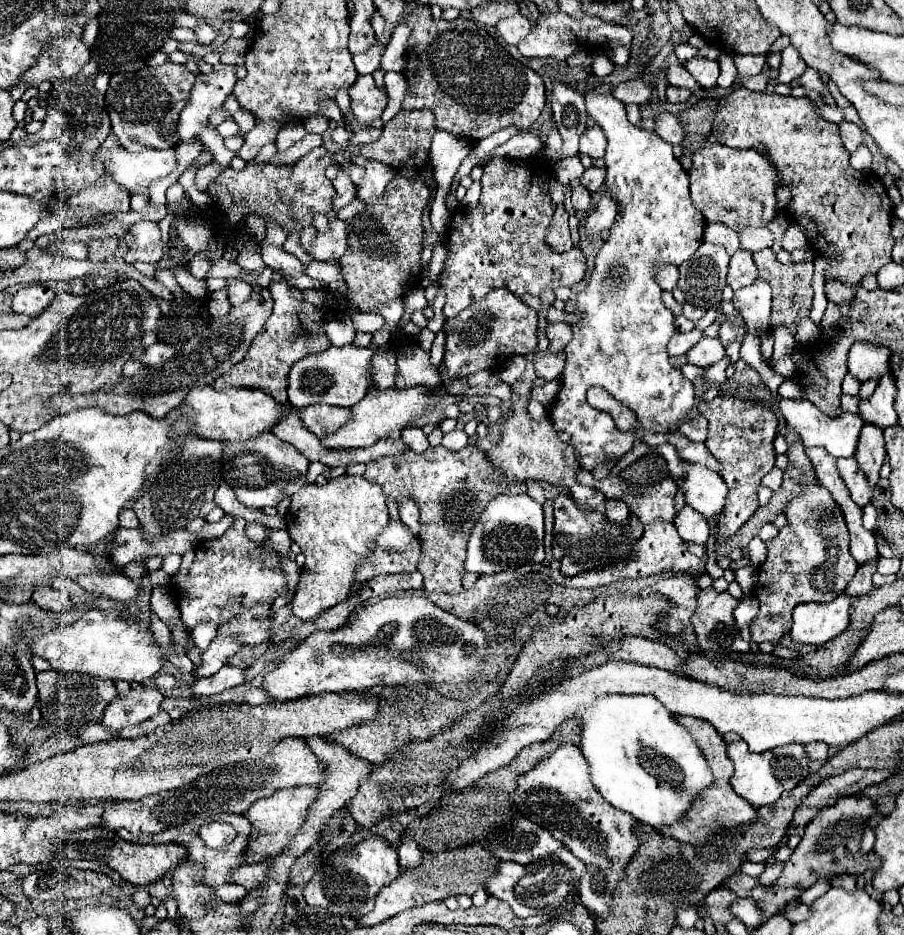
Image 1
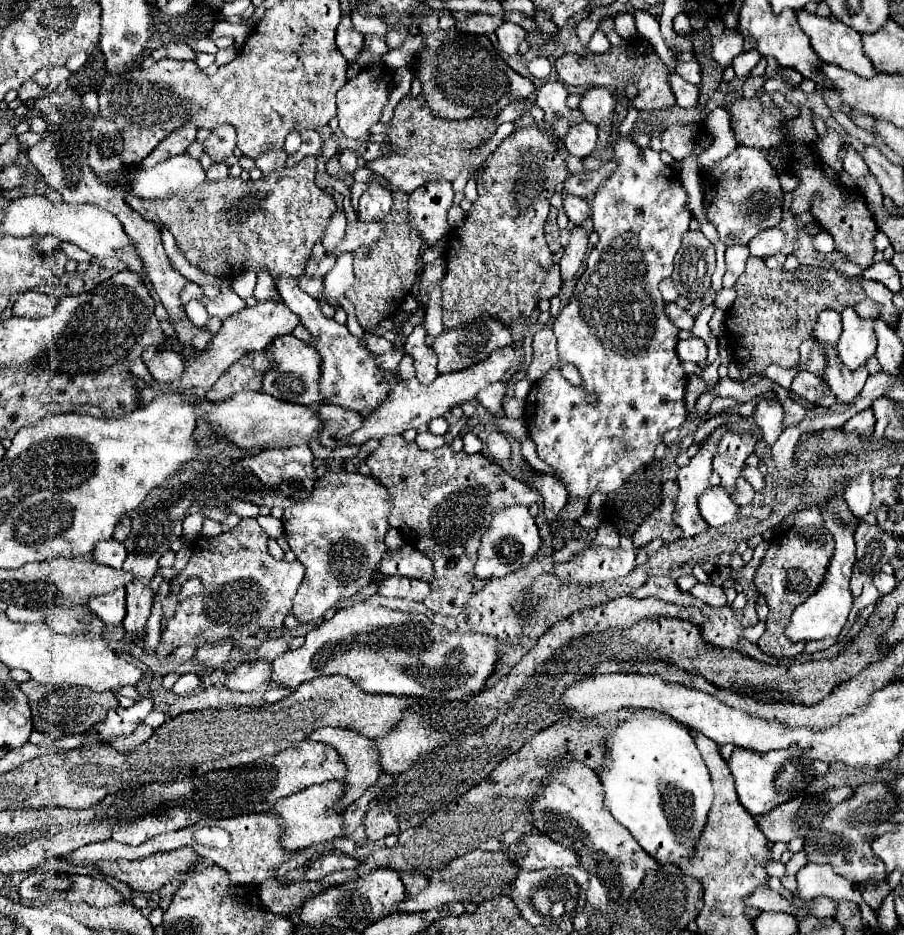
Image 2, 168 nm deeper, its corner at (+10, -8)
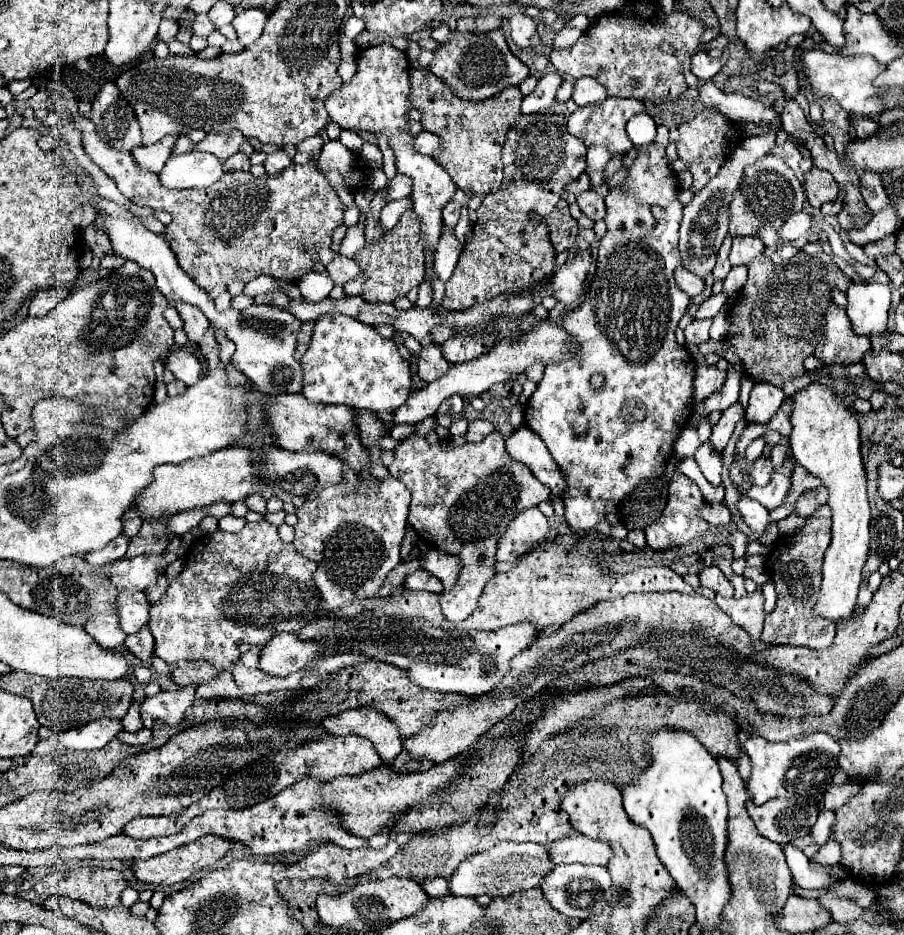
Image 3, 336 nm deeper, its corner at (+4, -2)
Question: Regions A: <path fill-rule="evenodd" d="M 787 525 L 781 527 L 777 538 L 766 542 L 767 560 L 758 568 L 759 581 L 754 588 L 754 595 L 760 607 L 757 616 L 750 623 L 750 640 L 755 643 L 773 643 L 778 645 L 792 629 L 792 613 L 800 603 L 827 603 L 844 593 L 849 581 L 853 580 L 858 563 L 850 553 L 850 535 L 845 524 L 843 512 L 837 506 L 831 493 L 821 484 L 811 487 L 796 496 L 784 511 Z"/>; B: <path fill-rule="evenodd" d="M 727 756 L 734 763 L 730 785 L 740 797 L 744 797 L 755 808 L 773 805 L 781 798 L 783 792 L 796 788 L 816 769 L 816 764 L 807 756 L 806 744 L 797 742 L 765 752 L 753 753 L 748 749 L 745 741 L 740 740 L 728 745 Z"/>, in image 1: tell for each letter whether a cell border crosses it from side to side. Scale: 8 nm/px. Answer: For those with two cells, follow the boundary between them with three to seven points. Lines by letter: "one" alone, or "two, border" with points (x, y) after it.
A: one
B: one

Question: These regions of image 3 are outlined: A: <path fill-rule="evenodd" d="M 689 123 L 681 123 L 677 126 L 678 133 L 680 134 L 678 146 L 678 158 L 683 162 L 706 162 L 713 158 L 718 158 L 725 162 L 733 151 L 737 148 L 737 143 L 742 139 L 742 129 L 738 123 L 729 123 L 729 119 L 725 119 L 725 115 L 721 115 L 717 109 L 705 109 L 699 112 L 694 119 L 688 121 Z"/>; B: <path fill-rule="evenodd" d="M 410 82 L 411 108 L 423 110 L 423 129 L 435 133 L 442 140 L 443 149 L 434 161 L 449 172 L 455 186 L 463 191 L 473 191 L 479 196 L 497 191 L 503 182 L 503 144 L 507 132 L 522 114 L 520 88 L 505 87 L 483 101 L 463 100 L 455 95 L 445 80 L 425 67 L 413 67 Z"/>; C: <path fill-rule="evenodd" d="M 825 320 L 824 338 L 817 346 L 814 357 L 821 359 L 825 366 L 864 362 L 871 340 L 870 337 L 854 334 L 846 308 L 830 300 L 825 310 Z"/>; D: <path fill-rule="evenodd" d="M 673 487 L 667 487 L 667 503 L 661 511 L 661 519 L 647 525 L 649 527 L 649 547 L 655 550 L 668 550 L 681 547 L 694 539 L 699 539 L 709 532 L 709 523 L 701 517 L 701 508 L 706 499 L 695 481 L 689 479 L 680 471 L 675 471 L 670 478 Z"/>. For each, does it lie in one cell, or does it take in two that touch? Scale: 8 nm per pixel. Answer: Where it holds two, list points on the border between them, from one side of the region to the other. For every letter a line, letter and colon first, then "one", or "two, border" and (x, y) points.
A: one
B: one
C: one
D: one

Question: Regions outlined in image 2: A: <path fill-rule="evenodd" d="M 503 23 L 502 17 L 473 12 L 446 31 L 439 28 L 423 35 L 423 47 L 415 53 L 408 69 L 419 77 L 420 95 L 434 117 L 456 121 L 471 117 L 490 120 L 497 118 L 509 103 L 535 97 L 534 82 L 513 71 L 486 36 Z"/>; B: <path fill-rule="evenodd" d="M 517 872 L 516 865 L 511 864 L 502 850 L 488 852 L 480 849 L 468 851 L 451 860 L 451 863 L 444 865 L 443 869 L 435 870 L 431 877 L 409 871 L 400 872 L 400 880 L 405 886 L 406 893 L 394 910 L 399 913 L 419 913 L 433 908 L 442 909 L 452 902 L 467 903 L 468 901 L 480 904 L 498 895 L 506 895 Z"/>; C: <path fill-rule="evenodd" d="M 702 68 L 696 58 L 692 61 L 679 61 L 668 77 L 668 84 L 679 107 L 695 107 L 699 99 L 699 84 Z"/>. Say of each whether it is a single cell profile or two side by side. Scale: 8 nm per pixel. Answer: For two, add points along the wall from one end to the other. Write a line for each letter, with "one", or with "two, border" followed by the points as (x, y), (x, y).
A: two, border (456, 26), (462, 32), (483, 34), (485, 36)
B: two, border (428, 877), (427, 884), (423, 888), (414, 893), (406, 892)
C: two, border (673, 72), (676, 72), (697, 86)

